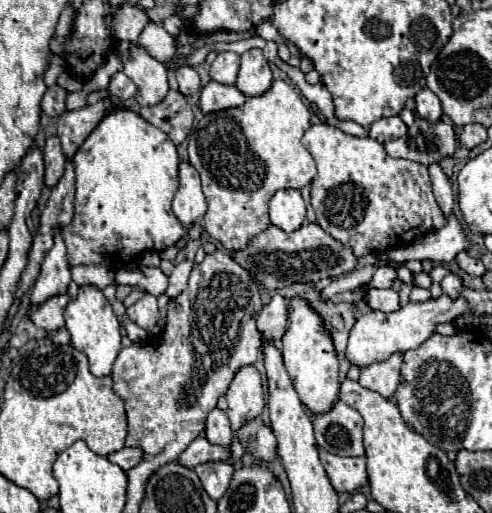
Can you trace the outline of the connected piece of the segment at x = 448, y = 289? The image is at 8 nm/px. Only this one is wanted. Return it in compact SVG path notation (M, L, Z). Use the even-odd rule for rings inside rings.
M448 273L444 279L442 279L442 291L446 293L446 295L450 295L450 297L456 297L458 293L460 293L460 289L462 289L462 283L460 283L460 279L456 277L456 275L452 275L452 273Z

